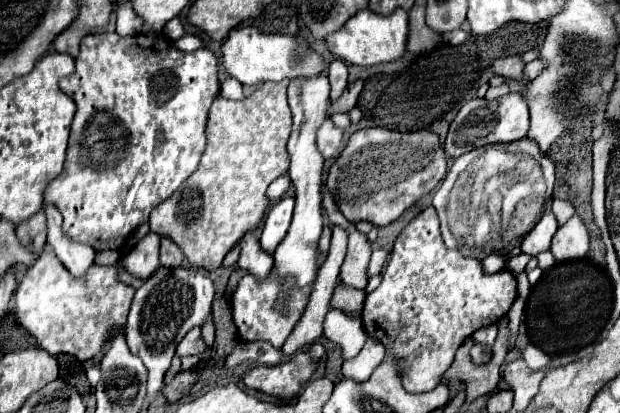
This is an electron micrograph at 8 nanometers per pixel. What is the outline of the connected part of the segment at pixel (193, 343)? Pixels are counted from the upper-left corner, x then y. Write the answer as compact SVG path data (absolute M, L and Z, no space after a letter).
M194 327L192 331L188 331L188 335L180 341L176 355L178 357L188 357L188 355L202 355L206 351L206 345L200 337L200 327Z

